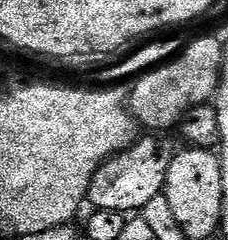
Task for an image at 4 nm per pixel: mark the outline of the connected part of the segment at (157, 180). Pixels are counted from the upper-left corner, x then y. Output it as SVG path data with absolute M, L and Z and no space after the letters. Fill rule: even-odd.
M147 136L151 137L134 140L126 148L116 150L102 164L96 166L85 198L92 208L116 210L118 213L127 215L143 210L141 208L162 194L163 185L167 181L168 163L171 157L153 138L156 136Z

